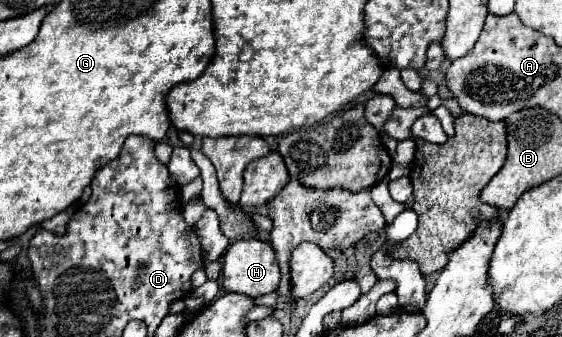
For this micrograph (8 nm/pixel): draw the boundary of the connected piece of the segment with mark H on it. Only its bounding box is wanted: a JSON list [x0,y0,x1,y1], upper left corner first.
[222,238,280,298]

